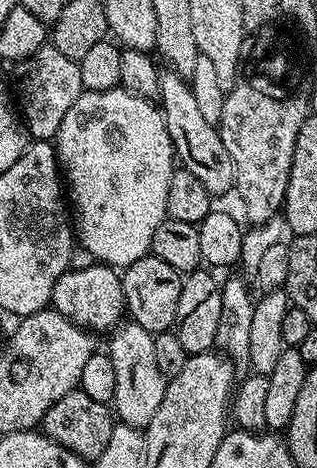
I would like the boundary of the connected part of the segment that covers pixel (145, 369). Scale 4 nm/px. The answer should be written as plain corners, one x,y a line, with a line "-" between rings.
127,319
110,334
110,337
111,342
105,346
105,352
113,363
117,382
117,387
113,390
114,416
124,425
146,430
153,415
157,415
157,407
161,407
161,399
165,399
168,383
168,378
163,377
157,367
153,348
155,334
145,331
145,327
141,327
136,321

